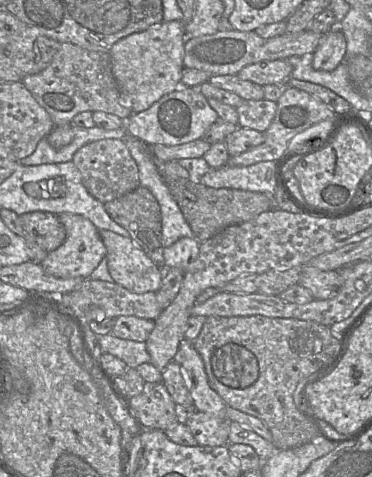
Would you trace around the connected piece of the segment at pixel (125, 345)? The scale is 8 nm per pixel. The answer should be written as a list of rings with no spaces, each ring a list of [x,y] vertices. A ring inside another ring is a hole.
[[[112,333],[98,336],[102,354],[109,353],[126,363],[128,368],[136,368],[143,363],[151,362],[145,342],[121,339]]]

